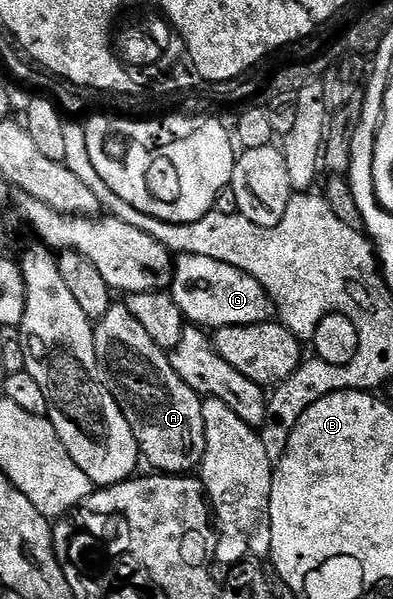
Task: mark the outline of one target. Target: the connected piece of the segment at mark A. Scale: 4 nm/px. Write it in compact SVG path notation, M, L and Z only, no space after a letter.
M115 305L111 314L98 320L95 327L95 348L99 365L103 368L103 382L113 393L121 413L125 413L125 421L133 429L133 437L137 437L142 458L152 463L154 470L168 475L186 476L194 472L202 464L205 457L205 413L203 399L181 377L177 377L177 369L173 369L168 352L145 333L141 321L129 313L125 305Z

